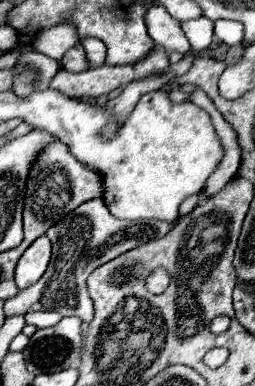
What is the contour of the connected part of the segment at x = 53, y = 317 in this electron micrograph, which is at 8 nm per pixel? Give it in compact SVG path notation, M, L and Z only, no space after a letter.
M30 311L30 313L26 313L26 323L36 325L38 329L40 327L52 327L60 319L62 319L62 315L56 311Z

